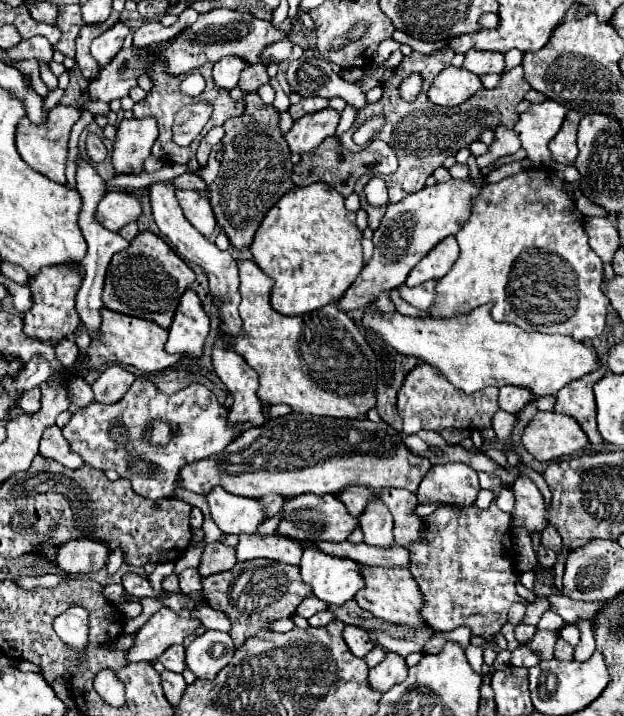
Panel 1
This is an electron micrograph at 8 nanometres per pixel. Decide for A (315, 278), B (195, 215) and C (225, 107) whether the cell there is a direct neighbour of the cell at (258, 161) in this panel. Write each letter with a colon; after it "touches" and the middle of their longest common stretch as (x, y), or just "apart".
A: touches (267, 212)
B: touches (213, 212)
C: touches (236, 116)

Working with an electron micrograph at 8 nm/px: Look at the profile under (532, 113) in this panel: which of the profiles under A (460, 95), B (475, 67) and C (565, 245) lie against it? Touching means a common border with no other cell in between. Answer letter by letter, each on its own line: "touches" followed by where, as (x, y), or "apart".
A: apart
B: apart
C: touches (539, 167)

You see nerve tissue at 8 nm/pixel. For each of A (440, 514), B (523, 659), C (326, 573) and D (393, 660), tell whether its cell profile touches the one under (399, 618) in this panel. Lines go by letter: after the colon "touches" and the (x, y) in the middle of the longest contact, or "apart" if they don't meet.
A: touches (421, 596)
B: apart
C: touches (363, 580)
D: apart

